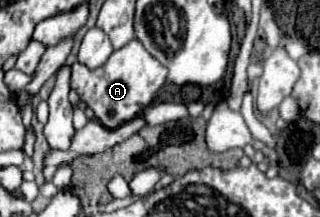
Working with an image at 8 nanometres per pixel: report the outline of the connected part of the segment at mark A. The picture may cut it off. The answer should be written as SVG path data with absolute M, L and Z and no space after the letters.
M133 39L125 47L113 51L111 57L97 69L73 63L71 87L79 93L81 101L85 101L93 109L95 117L105 127L113 129L139 115L149 105L149 101L153 101L153 97L165 83L165 77L167 69L159 61L153 61L153 57L143 49L143 45Z

